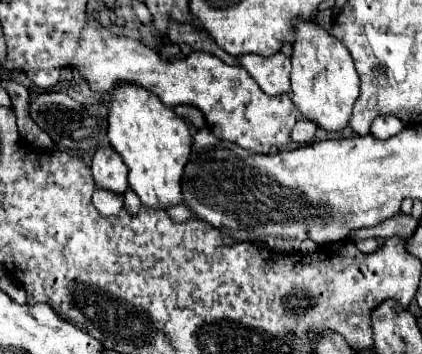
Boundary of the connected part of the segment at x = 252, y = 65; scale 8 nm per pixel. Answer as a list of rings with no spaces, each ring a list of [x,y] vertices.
[[[276,53],[272,57],[242,55],[240,65],[254,77],[264,93],[282,95],[290,91],[290,57],[282,53]]]

